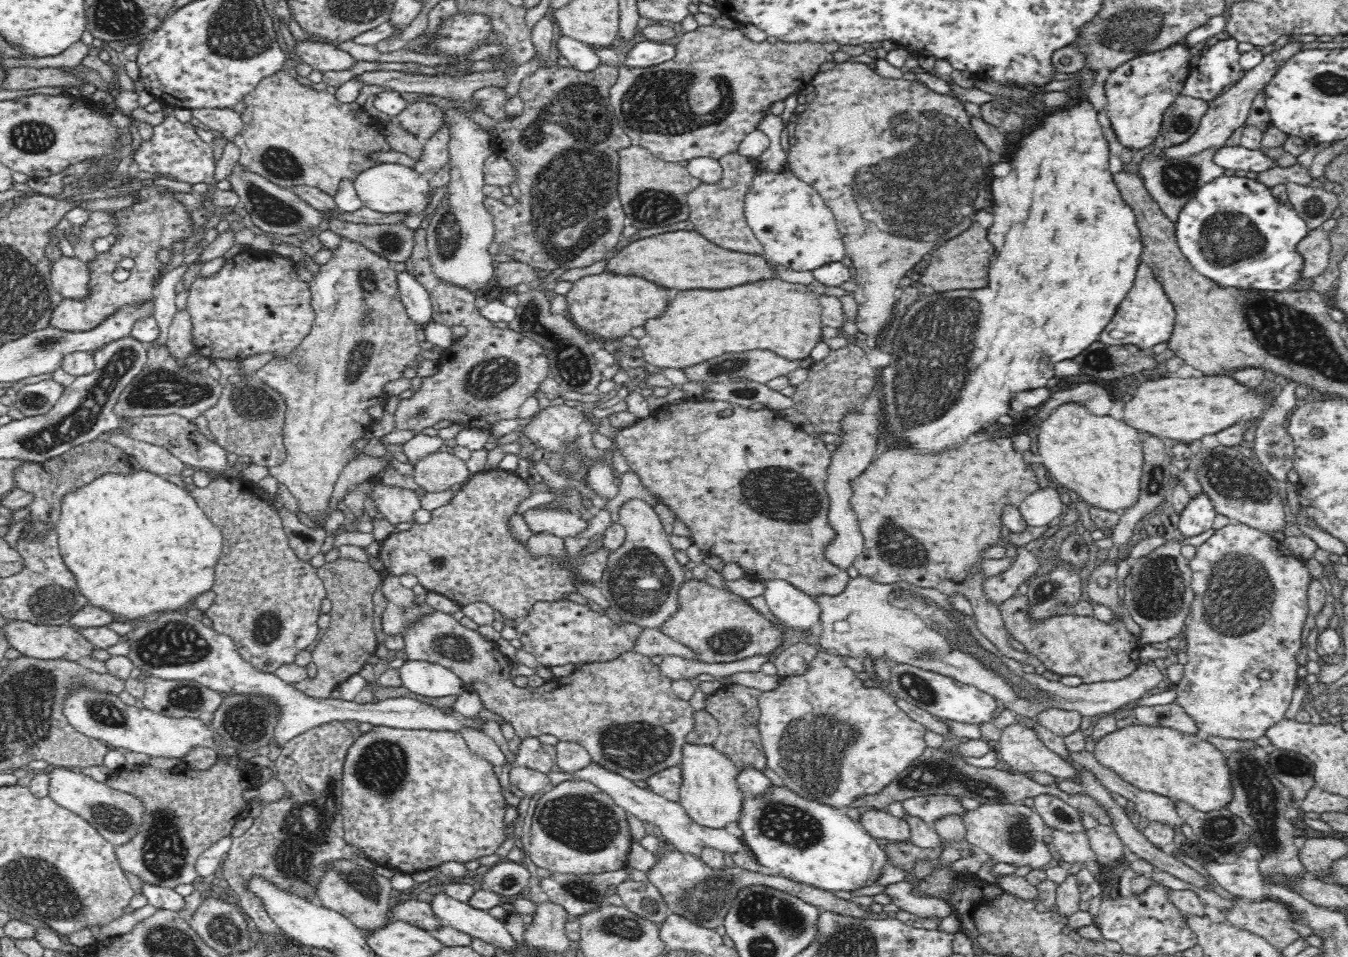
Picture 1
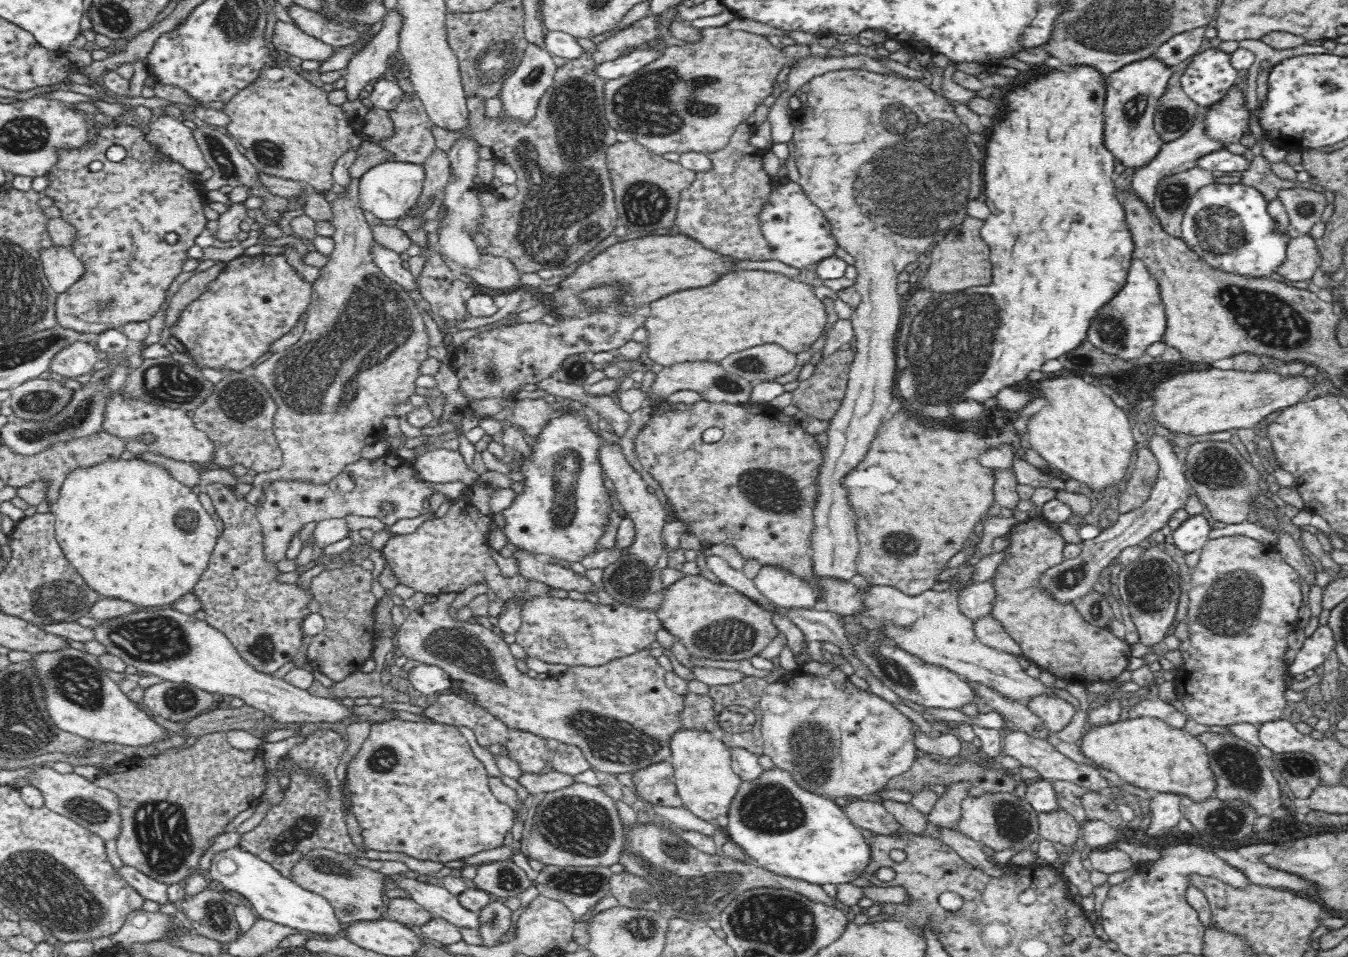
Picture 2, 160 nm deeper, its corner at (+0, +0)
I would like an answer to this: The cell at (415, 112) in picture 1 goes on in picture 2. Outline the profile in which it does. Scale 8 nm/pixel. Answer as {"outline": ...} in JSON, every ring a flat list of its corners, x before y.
{"outline":[[648,14,633,22,627,28,618,31,596,44,594,51,584,51,578,58,567,59,565,64,557,69,553,86,540,98,536,116,525,125,518,125,510,119,494,119,494,122,484,116,484,99,468,97,468,126,463,130,446,130,434,126,436,147,448,154,456,146,456,141,462,137,476,141,479,145,493,150,497,160,510,165,518,179,515,183,518,194,506,200,489,188,477,187,477,198,483,209,479,221,479,232,488,240,486,250,496,256,502,256,512,261,520,271,538,272,538,270,555,270,564,268,570,270,582,256,586,256,600,240,604,240,619,224,619,217,614,202,610,174,606,168,607,149,612,147,621,136,606,121,604,114,604,84,605,80,594,75,594,66,616,60,624,50,633,50,643,42,654,40,664,32,660,14]]}

